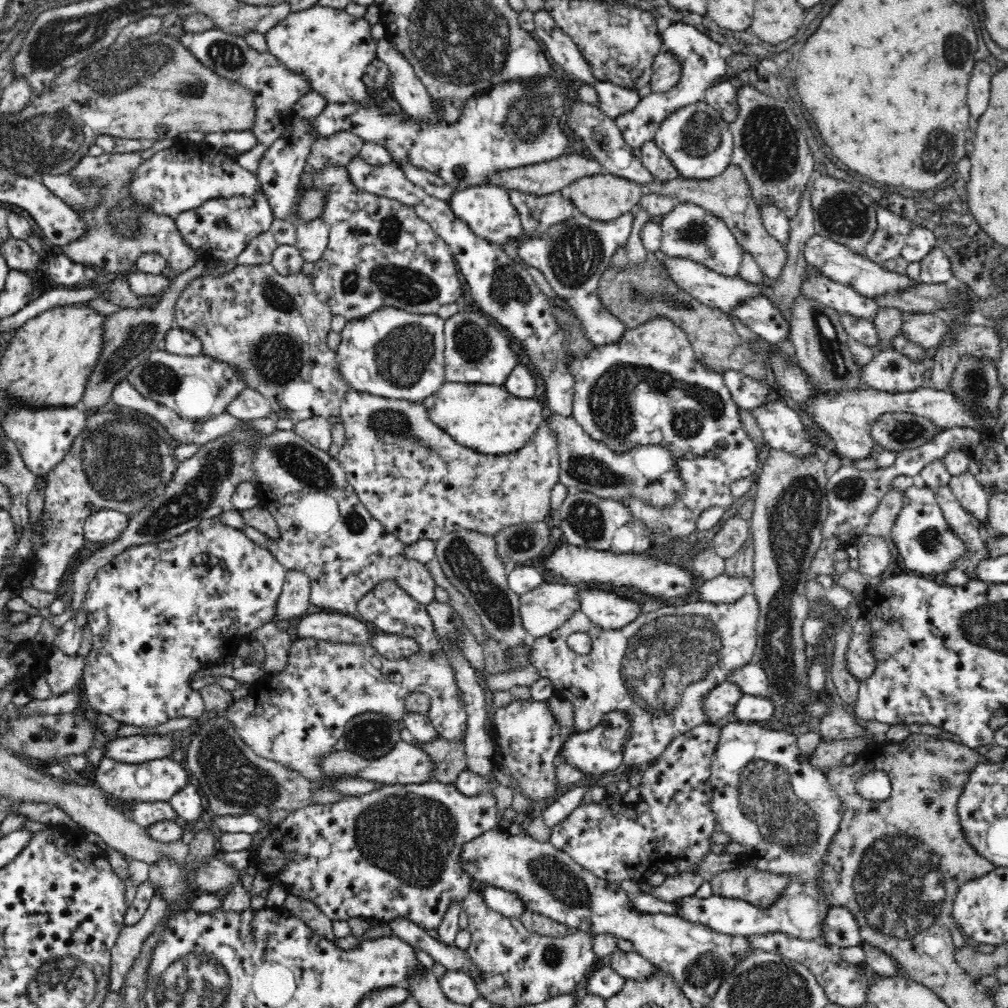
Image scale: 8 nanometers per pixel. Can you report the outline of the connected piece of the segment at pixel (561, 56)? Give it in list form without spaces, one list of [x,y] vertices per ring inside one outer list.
[[[542,9],[533,13],[533,36],[544,46],[548,56],[568,74],[583,81],[585,84],[594,84],[594,75],[589,72],[586,60],[572,43],[572,39],[566,36],[558,27],[554,19]]]

